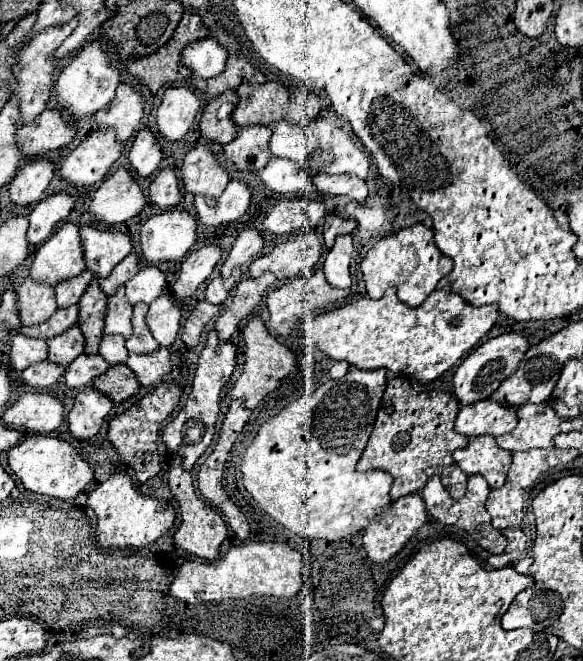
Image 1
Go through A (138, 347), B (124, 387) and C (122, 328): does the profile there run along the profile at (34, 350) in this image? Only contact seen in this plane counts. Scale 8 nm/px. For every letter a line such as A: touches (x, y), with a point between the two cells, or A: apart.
A: apart
B: apart
C: apart

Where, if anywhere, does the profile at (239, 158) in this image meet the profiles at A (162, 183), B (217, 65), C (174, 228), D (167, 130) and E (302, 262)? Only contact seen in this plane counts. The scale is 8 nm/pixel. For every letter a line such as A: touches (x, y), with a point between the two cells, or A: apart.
A: apart
B: apart
C: apart
D: apart
E: apart

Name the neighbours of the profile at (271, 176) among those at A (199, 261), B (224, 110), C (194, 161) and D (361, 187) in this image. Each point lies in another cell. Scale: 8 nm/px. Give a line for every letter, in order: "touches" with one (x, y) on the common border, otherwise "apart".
A: apart
B: apart
C: apart
D: touches (314, 185)

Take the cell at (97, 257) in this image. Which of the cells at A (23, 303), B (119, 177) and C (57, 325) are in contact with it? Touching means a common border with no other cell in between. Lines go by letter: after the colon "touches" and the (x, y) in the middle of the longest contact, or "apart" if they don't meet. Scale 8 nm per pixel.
A: apart
B: touches (102, 227)
C: apart

